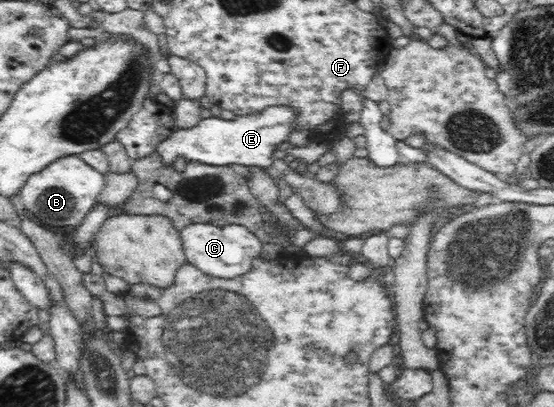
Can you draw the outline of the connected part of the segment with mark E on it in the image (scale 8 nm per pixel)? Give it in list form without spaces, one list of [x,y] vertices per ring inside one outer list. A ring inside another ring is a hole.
[[[269,106],[259,114],[237,115],[233,120],[221,117],[201,119],[195,126],[176,128],[169,138],[157,145],[156,151],[161,156],[161,162],[172,165],[177,156],[187,161],[197,161],[206,165],[227,166],[243,164],[243,166],[257,166],[266,169],[272,165],[271,155],[277,144],[287,140],[287,136],[300,128],[294,124],[298,112],[290,106]]]

